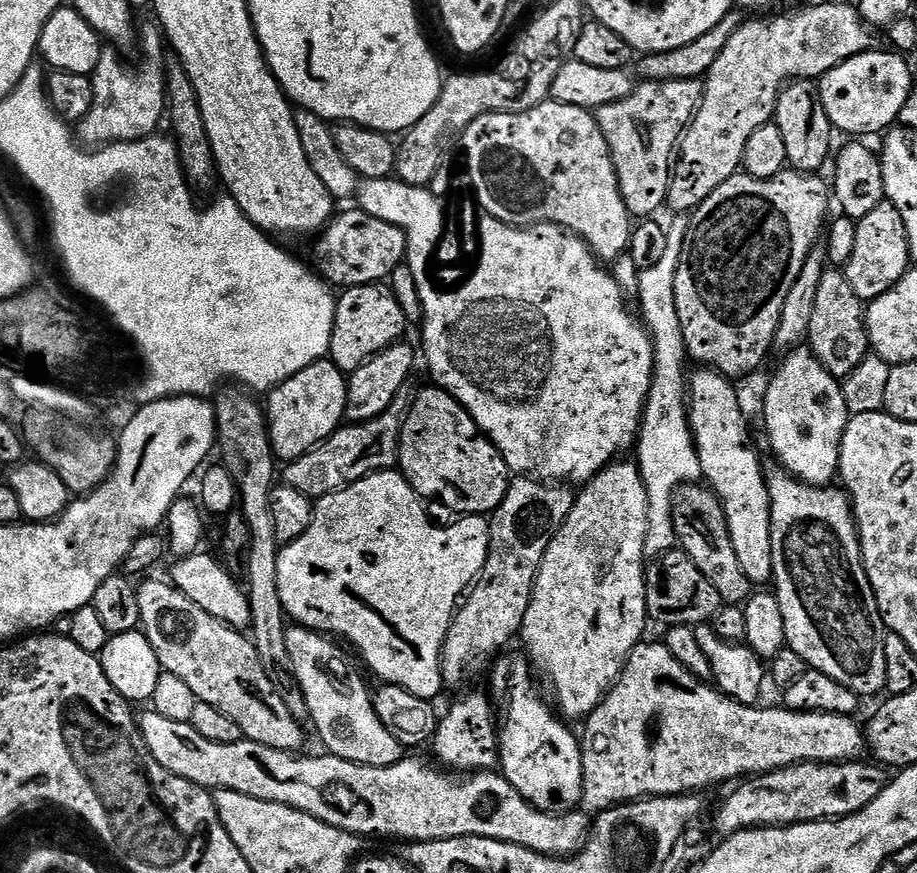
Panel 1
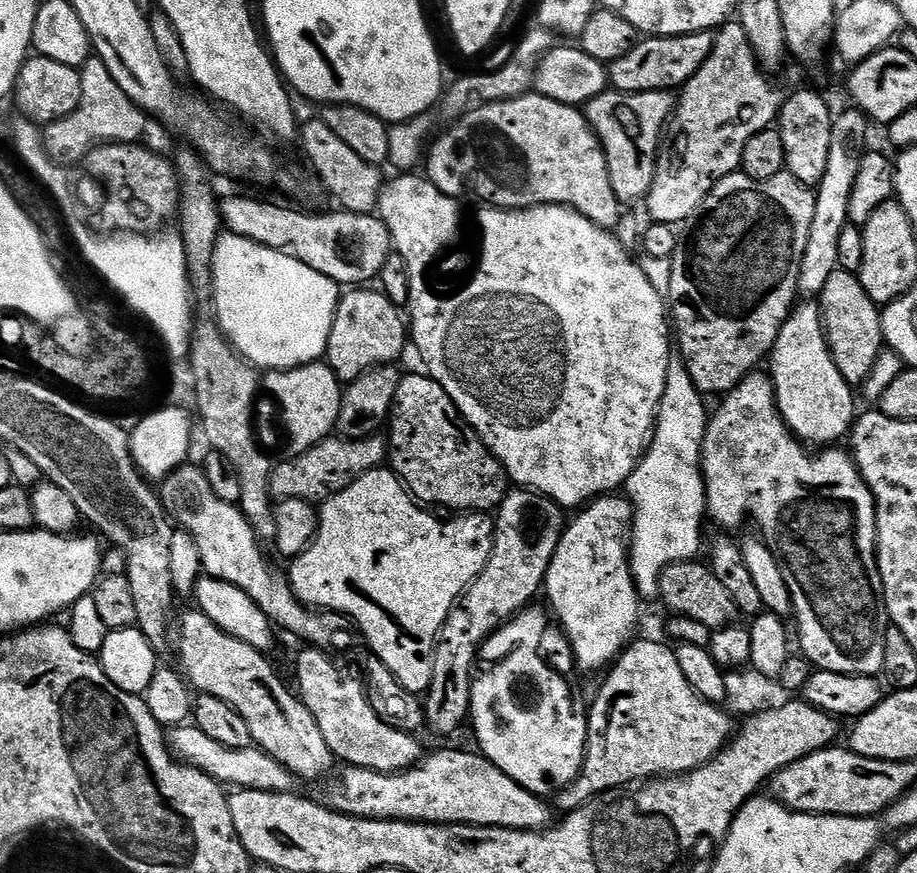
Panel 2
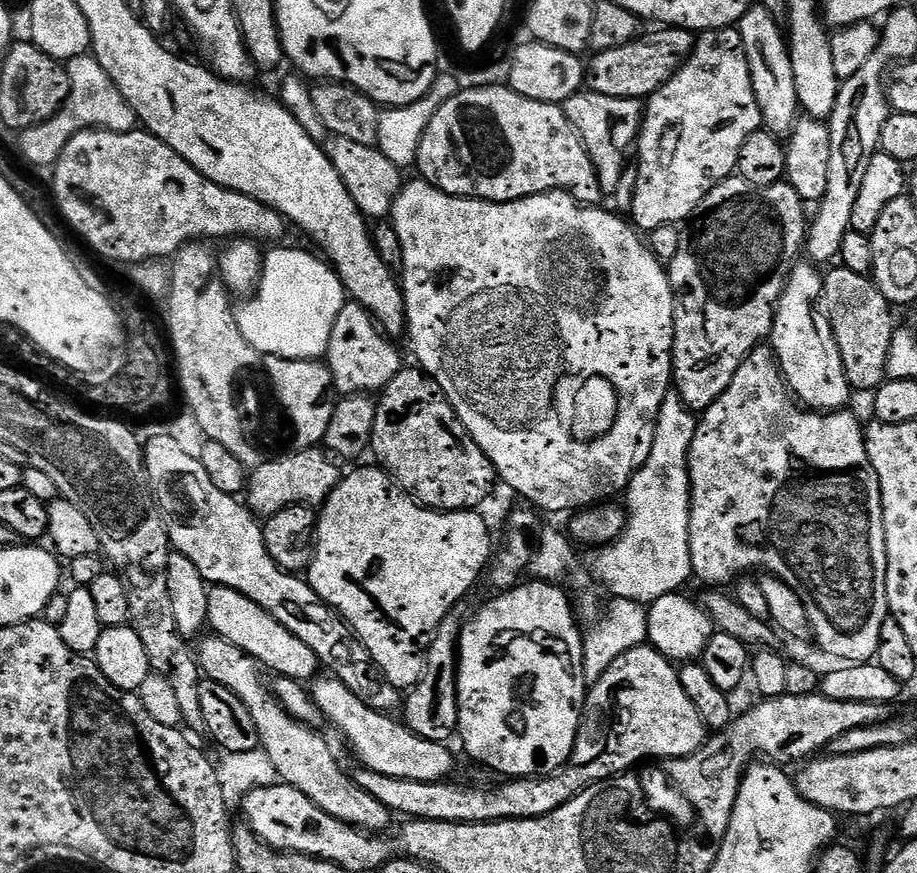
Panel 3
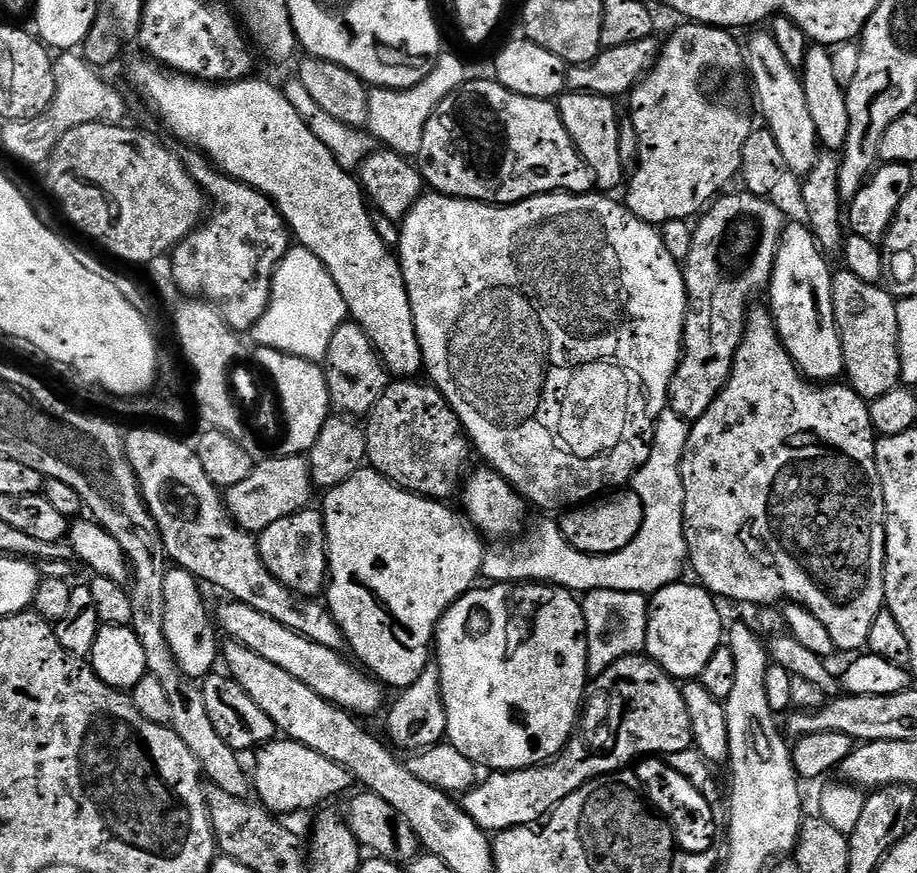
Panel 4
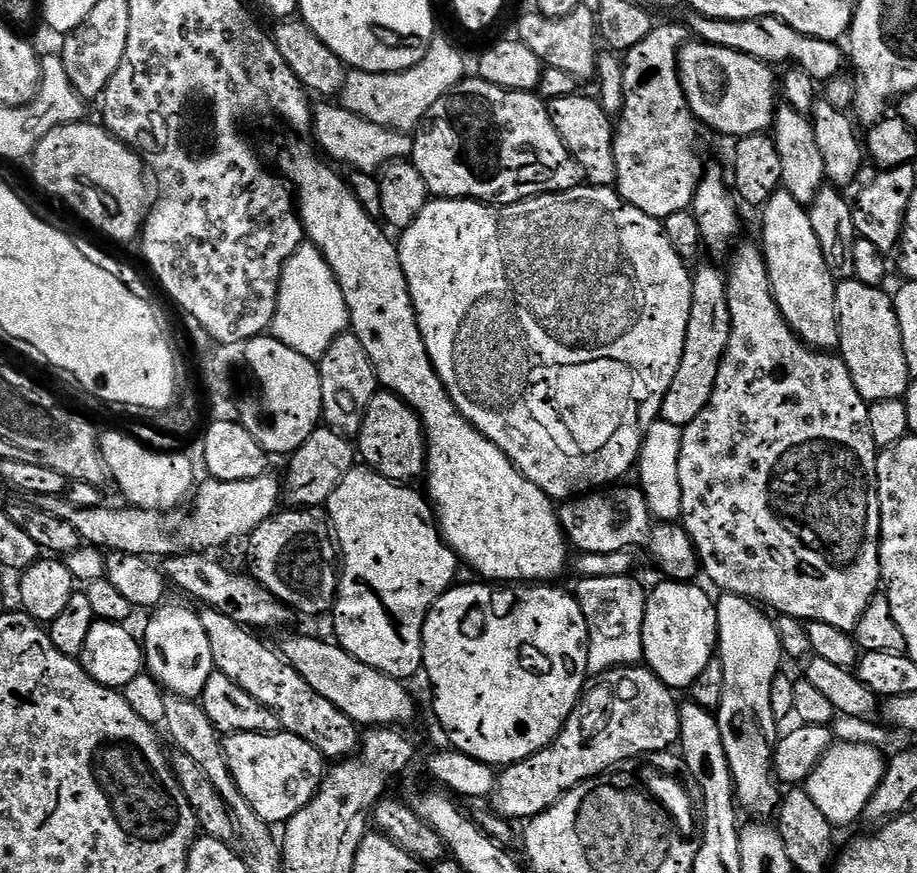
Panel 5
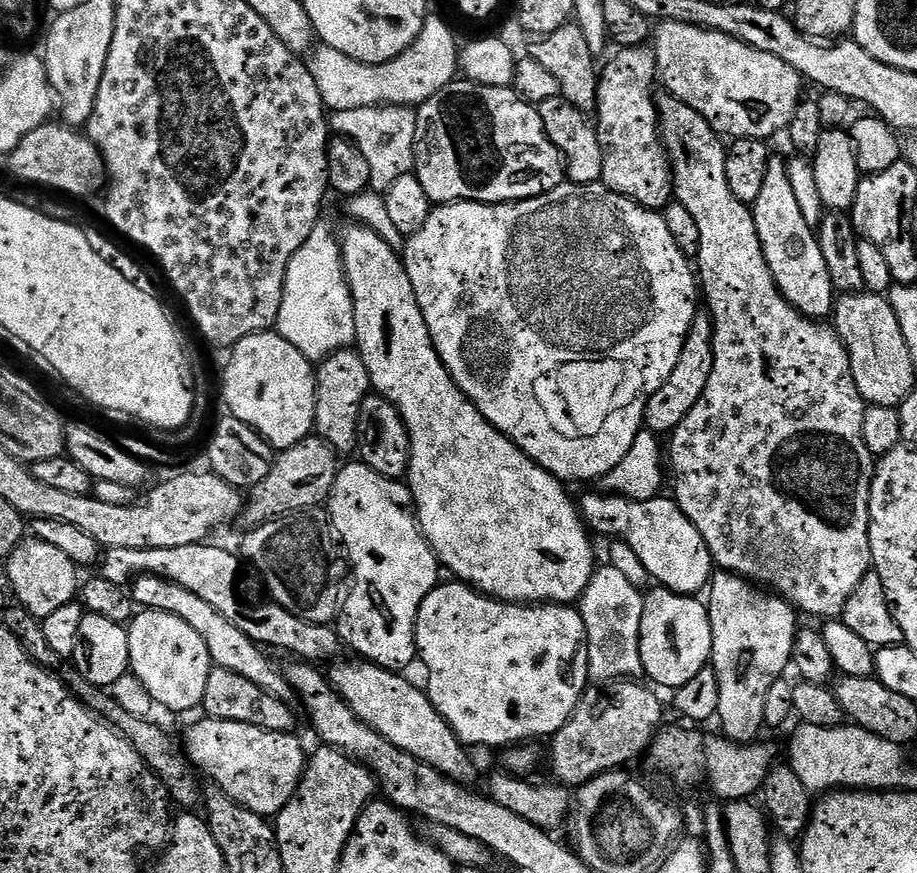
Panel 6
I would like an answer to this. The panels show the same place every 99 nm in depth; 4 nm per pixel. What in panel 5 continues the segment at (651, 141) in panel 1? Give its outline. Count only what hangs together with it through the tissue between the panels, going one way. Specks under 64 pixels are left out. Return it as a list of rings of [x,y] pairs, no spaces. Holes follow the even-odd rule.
[[[595,95],[567,96],[547,101],[550,122],[562,138],[562,146],[580,167],[583,179],[594,188],[610,188],[616,182],[614,166],[614,120],[607,116]]]

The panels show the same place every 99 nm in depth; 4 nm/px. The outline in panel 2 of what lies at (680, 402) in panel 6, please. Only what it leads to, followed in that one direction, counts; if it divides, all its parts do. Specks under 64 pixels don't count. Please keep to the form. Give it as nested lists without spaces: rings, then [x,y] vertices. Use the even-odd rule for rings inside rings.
[[[737,170],[717,182],[714,190],[710,190],[710,194],[700,203],[700,209],[696,211],[695,216],[691,220],[684,221],[682,235],[676,245],[676,253],[671,258],[672,269],[670,270],[670,286],[666,293],[666,304],[670,309],[670,320],[674,325],[674,340],[678,345],[679,355],[684,361],[694,386],[698,386],[701,394],[709,394],[708,392],[727,394],[732,389],[737,388],[748,375],[757,371],[761,367],[760,363],[763,360],[765,363],[766,357],[771,353],[785,320],[788,319],[798,300],[800,290],[798,286],[798,270],[802,262],[802,254],[806,254],[806,238],[810,238],[810,222],[814,222],[815,205],[815,191],[802,182],[798,182],[792,176],[781,174],[769,180],[755,180],[744,172]]]

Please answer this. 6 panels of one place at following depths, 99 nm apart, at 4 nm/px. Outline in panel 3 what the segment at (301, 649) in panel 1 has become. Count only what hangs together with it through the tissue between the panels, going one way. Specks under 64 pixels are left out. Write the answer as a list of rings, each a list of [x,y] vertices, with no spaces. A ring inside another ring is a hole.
[[[331,674],[322,676],[311,685],[311,698],[320,707],[325,721],[329,725],[332,723],[348,739],[349,746],[356,751],[356,756],[360,759],[357,761],[363,767],[378,774],[386,774],[390,778],[414,782],[444,782],[451,777],[448,775],[451,774],[456,760],[452,757],[447,743],[435,744],[424,736],[414,734],[408,729],[408,725],[399,719],[370,710],[366,702],[358,702],[358,698],[354,698],[354,694],[350,694],[347,686],[335,676]]]

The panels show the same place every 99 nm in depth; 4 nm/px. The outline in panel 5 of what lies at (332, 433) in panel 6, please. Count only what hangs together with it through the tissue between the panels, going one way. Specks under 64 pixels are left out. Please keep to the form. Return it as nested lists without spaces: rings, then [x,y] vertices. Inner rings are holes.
[[[341,332],[330,342],[330,350],[318,361],[322,382],[322,420],[327,427],[346,437],[359,437],[366,410],[378,391],[376,371],[366,346],[351,332]]]

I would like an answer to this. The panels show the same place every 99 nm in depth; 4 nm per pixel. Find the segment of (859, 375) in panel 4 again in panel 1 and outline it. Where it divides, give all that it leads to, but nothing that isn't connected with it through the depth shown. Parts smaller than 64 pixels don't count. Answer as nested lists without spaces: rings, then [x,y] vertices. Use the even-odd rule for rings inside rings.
[[[829,270],[822,274],[806,344],[812,349],[818,362],[822,362],[824,369],[837,378],[858,370],[858,366],[870,355],[866,304],[858,298],[858,294],[854,294],[854,286],[850,286],[843,271]]]

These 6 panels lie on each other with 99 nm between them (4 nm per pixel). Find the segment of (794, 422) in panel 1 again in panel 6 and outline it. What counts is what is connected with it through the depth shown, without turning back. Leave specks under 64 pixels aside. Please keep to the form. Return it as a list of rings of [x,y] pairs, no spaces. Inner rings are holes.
[[[773,158],[768,163],[762,194],[758,194],[751,210],[764,257],[770,266],[770,274],[780,287],[780,292],[789,304],[793,304],[802,315],[809,316],[811,320],[823,321],[831,317],[834,312],[834,289],[826,270],[826,258],[822,258],[817,233],[806,226],[806,218],[802,218],[802,210],[794,198],[794,189],[790,186],[788,166],[783,159],[780,161],[780,158]]]

